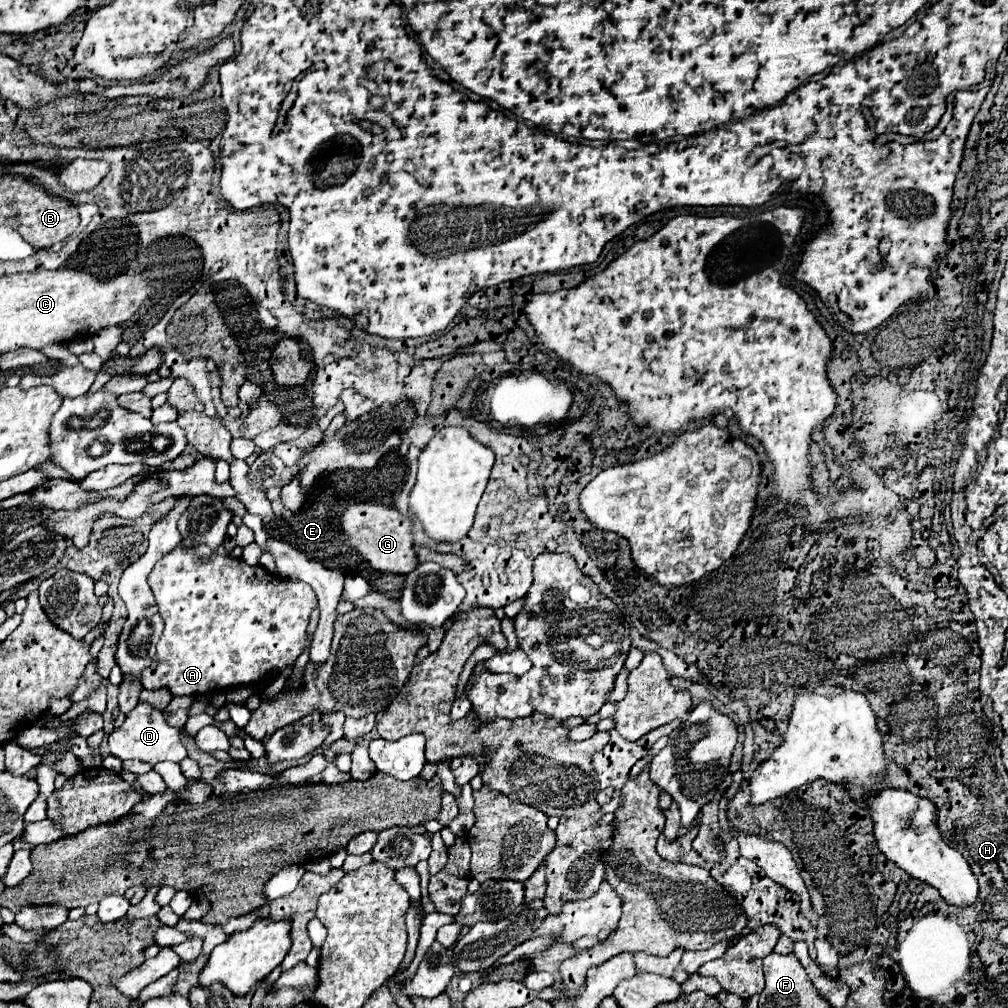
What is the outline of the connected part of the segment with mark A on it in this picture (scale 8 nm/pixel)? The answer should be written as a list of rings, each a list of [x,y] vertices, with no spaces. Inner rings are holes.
[[[179,544],[155,564],[149,574],[149,586],[165,622],[165,630],[157,644],[153,664],[143,672],[141,684],[147,690],[167,688],[173,696],[193,698],[215,696],[221,688],[233,690],[235,686],[257,684],[291,668],[297,656],[311,644],[307,624],[311,610],[317,604],[313,590],[305,582],[283,580],[259,564],[249,566],[243,560],[221,554],[211,554],[205,562],[201,560],[201,548],[187,550]]]

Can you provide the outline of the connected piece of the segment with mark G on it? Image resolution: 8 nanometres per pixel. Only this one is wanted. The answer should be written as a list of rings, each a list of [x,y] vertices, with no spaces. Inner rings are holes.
[[[353,502],[349,504],[341,518],[341,530],[347,536],[347,542],[359,556],[379,572],[391,574],[409,574],[417,566],[417,554],[411,544],[411,520],[399,514],[391,506],[375,504],[375,502]]]

